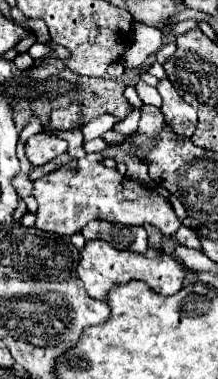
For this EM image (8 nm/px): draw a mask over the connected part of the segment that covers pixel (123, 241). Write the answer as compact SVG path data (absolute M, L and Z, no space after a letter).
M96 220L96 222L88 222L82 228L82 236L86 240L100 238L118 250L130 250L138 254L144 254L148 248L148 240L146 240L148 234L142 226L124 226L116 222Z

